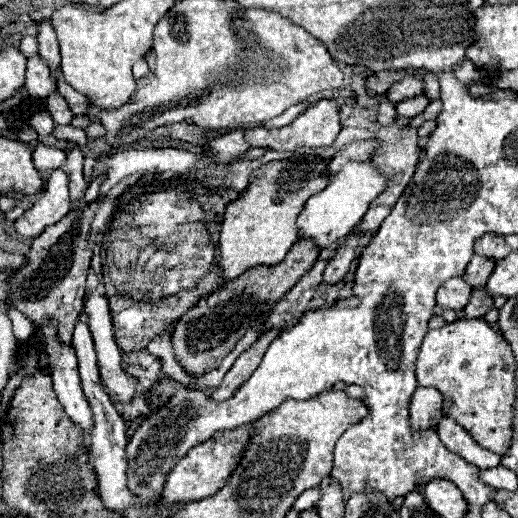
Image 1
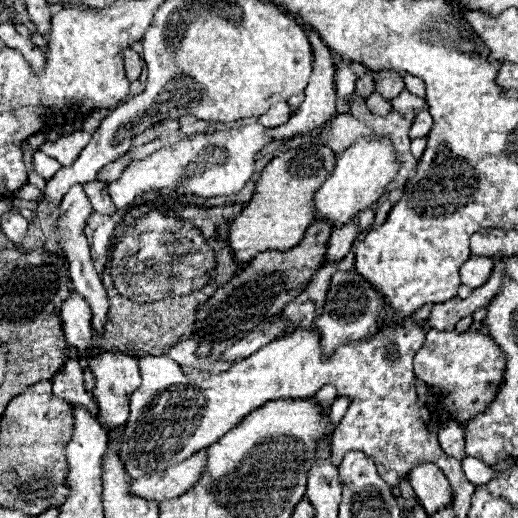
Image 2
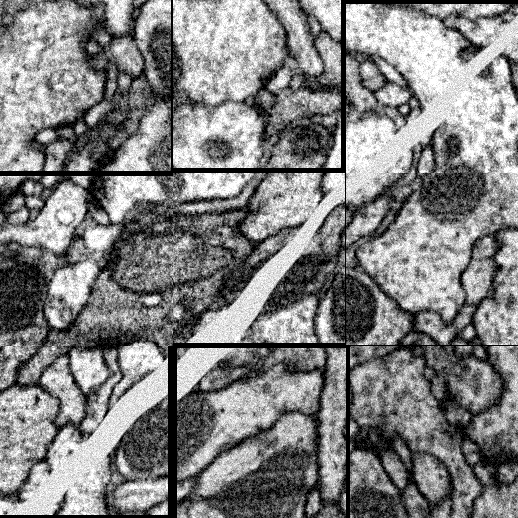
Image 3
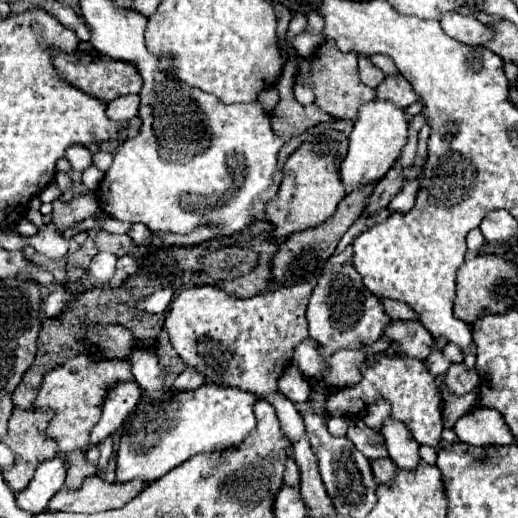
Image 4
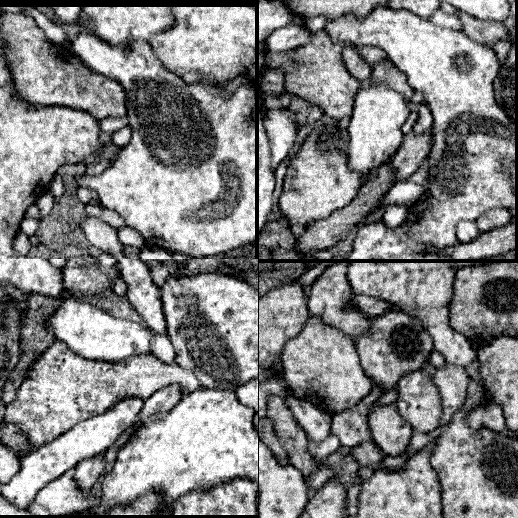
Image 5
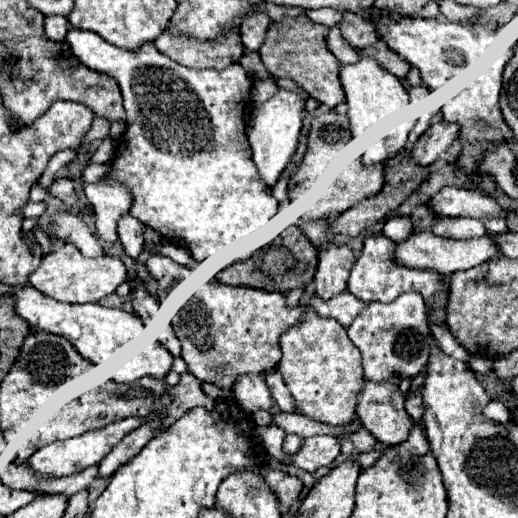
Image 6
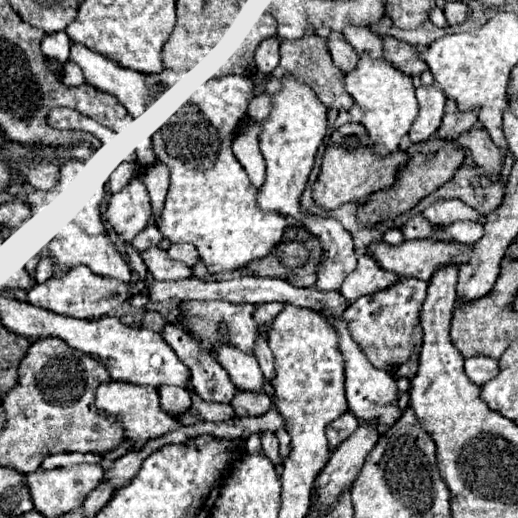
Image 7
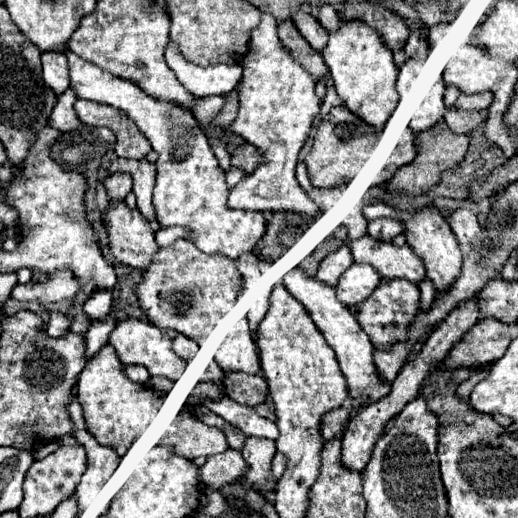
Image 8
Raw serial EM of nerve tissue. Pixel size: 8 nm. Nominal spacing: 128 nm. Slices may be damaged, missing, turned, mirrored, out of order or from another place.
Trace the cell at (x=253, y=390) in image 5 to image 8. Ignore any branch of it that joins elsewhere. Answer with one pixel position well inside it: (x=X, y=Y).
(x=192, y=294)

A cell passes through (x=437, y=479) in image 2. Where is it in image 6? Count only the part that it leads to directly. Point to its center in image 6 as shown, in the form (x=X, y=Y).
(x=380, y=405)

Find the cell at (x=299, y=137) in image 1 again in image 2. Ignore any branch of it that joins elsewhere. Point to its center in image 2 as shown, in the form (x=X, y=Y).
(x=319, y=110)

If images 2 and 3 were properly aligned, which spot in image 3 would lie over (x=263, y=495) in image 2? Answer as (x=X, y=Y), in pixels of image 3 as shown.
(x=276, y=506)

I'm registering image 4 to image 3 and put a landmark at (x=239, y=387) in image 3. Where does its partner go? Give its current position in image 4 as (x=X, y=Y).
(x=226, y=375)

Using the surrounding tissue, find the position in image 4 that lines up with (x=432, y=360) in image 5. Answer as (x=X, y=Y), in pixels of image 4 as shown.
(x=432, y=357)

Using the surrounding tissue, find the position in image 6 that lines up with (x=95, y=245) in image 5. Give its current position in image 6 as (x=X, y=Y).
(x=95, y=233)

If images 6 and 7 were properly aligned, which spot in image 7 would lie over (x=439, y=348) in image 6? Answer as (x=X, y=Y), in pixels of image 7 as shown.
(x=439, y=347)

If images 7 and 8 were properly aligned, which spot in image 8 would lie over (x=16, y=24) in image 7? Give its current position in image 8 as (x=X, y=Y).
(x=19, y=27)

